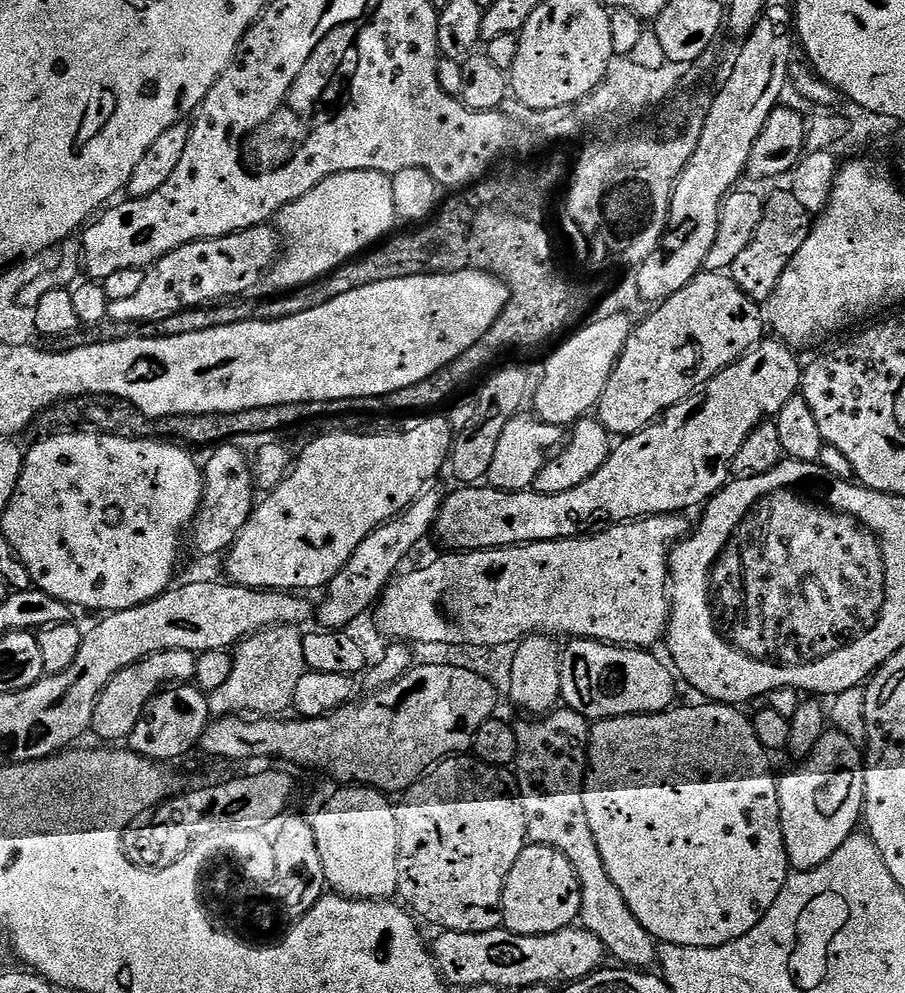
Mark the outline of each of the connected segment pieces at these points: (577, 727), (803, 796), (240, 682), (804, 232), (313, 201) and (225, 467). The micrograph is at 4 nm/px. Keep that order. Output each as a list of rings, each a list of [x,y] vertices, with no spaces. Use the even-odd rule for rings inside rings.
[[[560,706],[547,716],[528,718],[525,721],[525,724],[515,725],[518,754],[514,776],[518,781],[519,795],[524,797],[529,841],[557,848],[566,854],[566,858],[570,858],[578,874],[582,894],[579,923],[590,930],[590,934],[598,934],[598,938],[602,938],[607,955],[633,970],[651,969],[657,963],[657,941],[645,930],[642,922],[630,914],[630,906],[626,906],[622,890],[610,882],[610,874],[606,874],[606,862],[602,862],[602,854],[586,814],[584,789],[590,771],[589,720],[579,716],[573,708]]]
[[[825,731],[807,760],[797,772],[779,777],[776,789],[780,799],[780,825],[788,863],[797,872],[808,872],[822,866],[857,831],[864,814],[864,769],[866,756],[861,745],[841,732]]]
[[[275,624],[235,645],[230,676],[208,696],[213,717],[255,714],[260,718],[276,718],[287,713],[292,706],[294,686],[298,686],[298,678],[302,678],[306,671],[303,641],[304,636],[299,627]]]
[[[791,190],[776,192],[772,197],[769,195],[764,201],[764,217],[762,222],[758,222],[758,230],[754,230],[754,238],[750,242],[750,246],[746,250],[742,250],[742,254],[738,254],[738,258],[734,258],[730,269],[732,281],[751,300],[771,301],[782,274],[786,274],[786,266],[790,266],[794,254],[798,254],[798,250],[802,250],[802,242],[806,242],[813,223],[813,213],[808,212],[806,206],[802,206],[802,202],[798,202],[798,198],[794,198]]]
[[[350,170],[342,174],[334,174],[318,182],[318,186],[310,190],[310,194],[282,206],[280,212],[276,213],[274,227],[282,241],[284,253],[279,263],[273,267],[270,280],[276,283],[277,289],[287,290],[298,288],[301,284],[308,284],[320,276],[327,276],[339,264],[347,264],[349,260],[371,249],[377,242],[383,241],[380,239],[395,224],[398,224],[398,217],[394,206],[394,186],[389,173],[374,170]]]
[[[225,442],[211,449],[212,457],[203,461],[204,493],[196,519],[190,525],[192,548],[200,556],[227,553],[238,534],[252,517],[254,501],[258,496],[256,481],[252,478],[250,456],[239,448],[239,443]],[[256,496],[256,497],[255,497]],[[253,499],[253,500],[252,500]]]

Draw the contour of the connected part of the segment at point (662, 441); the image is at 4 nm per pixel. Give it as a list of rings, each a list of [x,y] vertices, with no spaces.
[[[761,339],[742,359],[723,368],[709,384],[668,409],[661,419],[633,436],[623,437],[608,453],[606,462],[602,462],[586,482],[578,482],[578,486],[562,490],[562,494],[542,494],[535,490],[500,492],[491,486],[460,486],[457,492],[449,491],[444,505],[436,513],[434,536],[436,532],[437,538],[448,547],[445,549],[477,552],[483,548],[512,548],[515,544],[570,540],[579,537],[587,529],[584,528],[587,524],[600,524],[603,520],[626,524],[629,520],[644,520],[648,516],[671,516],[687,513],[687,508],[699,509],[728,483],[733,475],[734,458],[754,426],[776,417],[782,406],[799,393],[802,360],[783,340],[768,339]]]

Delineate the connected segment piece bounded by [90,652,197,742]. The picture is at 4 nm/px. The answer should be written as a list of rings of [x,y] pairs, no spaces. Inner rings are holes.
[[[159,652],[150,654],[145,660],[139,660],[134,666],[126,666],[102,690],[94,706],[91,735],[96,735],[100,742],[124,742],[138,726],[142,710],[157,692],[173,682],[188,682],[196,674],[197,653],[194,652]]]

